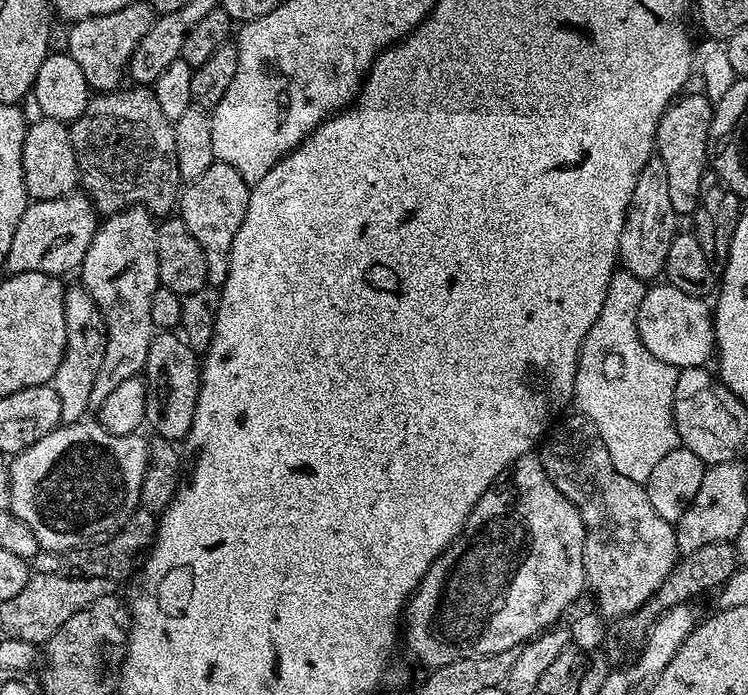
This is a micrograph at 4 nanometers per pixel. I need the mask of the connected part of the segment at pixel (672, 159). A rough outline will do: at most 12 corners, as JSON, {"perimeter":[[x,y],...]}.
{"perimeter":[[672,101],[656,127],[670,203],[695,213],[714,104]]}

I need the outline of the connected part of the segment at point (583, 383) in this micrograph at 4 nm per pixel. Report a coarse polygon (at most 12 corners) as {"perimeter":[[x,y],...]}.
{"perimeter":[[617,270],[580,347],[574,404],[647,485],[680,444],[679,371],[642,346],[645,281]]}

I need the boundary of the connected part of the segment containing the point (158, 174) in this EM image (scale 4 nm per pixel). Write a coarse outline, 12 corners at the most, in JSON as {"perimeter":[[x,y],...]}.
{"perimeter":[[148,86],[71,121],[79,183],[105,217],[164,218],[182,191],[173,121]]}

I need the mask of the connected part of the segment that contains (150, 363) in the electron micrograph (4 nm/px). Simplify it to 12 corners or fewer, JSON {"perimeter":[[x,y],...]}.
{"perimeter":[[153,335],[142,376],[155,435],[187,437],[198,406],[198,353]]}

